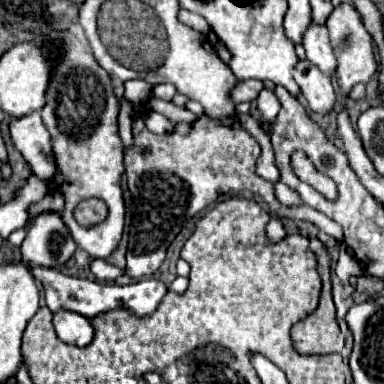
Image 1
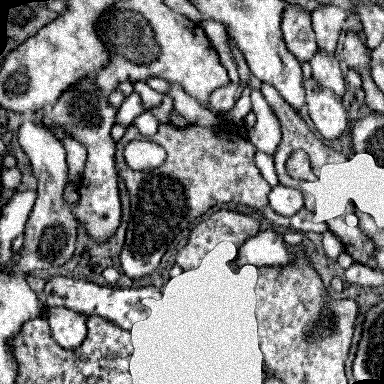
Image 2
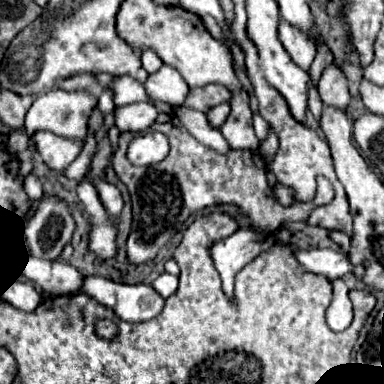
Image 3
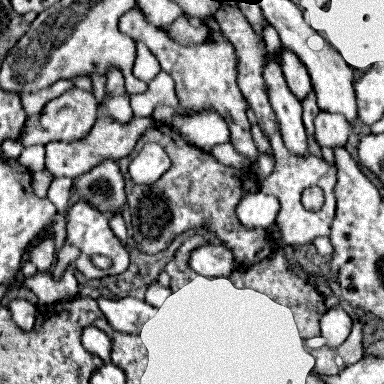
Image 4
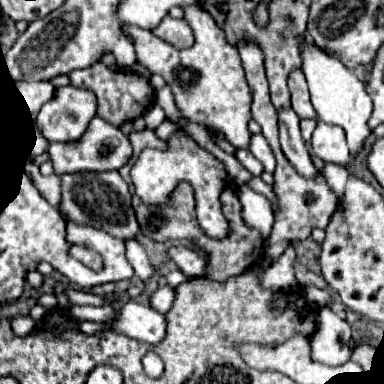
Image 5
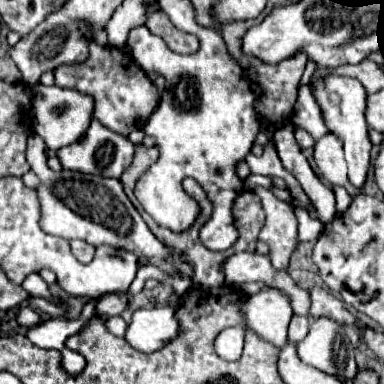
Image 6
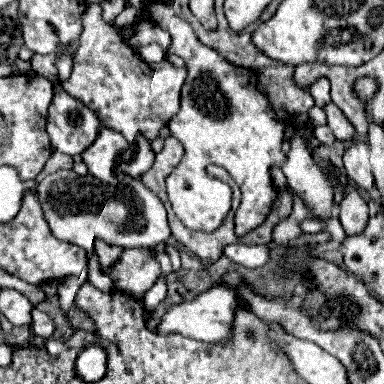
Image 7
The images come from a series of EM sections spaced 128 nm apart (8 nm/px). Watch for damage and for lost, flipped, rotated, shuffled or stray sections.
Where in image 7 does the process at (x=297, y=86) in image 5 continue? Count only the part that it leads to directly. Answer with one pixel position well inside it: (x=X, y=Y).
(x=342, y=130)

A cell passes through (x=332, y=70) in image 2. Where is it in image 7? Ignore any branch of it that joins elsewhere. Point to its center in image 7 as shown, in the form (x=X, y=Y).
(x=357, y=157)

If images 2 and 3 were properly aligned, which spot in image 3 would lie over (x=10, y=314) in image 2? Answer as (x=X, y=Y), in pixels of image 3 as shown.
(x=13, y=305)

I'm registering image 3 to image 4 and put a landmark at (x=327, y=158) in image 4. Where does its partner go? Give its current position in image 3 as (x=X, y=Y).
(x=328, y=147)

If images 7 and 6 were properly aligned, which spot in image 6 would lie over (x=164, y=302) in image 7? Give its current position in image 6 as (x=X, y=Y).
(x=140, y=314)

